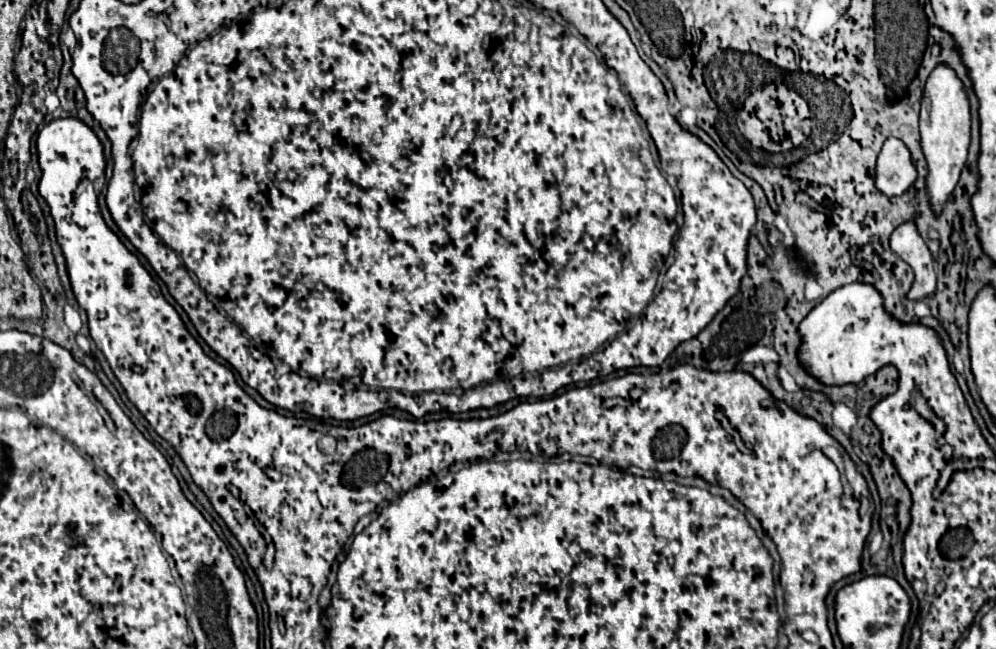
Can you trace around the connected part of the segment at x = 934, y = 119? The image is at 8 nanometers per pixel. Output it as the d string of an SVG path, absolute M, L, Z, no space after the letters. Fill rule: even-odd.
M938 66L926 82L920 110L920 138L922 138L922 152L928 162L928 176L926 176L928 200L932 206L932 214L940 216L944 204L948 202L960 180L960 172L966 164L966 154L970 146L968 96L962 88L962 82L948 66Z

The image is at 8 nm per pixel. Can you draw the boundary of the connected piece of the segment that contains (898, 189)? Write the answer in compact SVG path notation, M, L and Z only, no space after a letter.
M888 138L876 164L876 188L886 196L900 196L916 180L910 152L898 138Z

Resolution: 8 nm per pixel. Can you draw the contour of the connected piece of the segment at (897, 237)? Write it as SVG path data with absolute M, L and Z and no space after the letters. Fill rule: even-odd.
M912 222L902 224L894 230L890 238L890 248L912 267L915 272L914 284L908 292L908 300L922 300L934 292L936 272L934 260L926 242L920 238Z

